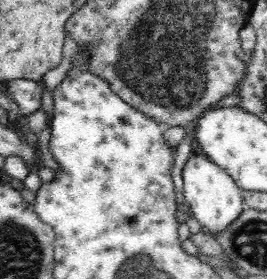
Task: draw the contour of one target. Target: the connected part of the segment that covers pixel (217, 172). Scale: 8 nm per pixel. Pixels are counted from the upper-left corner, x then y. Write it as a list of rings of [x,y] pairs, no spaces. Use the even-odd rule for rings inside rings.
[[[192,153],[182,168],[183,195],[193,216],[204,230],[221,233],[242,214],[243,190],[223,168],[214,164],[206,155]]]

